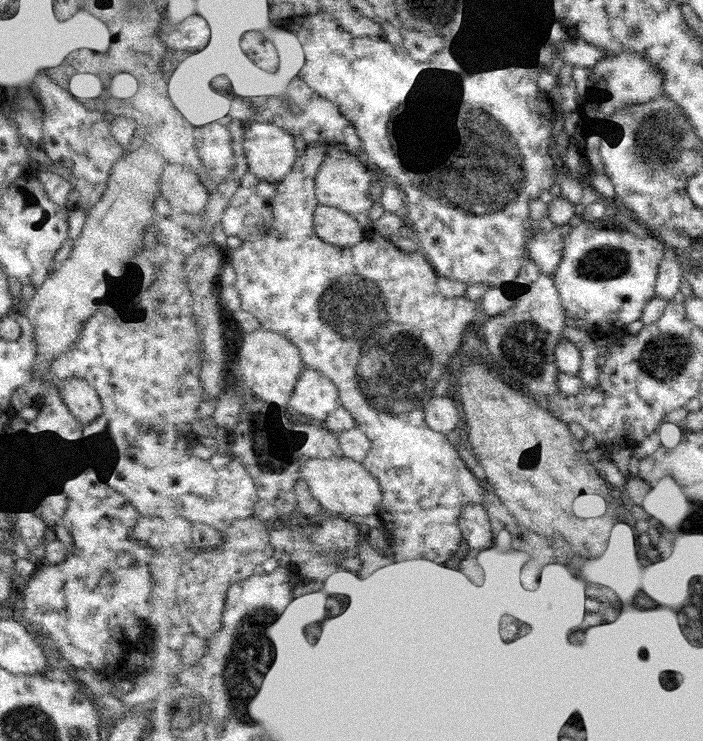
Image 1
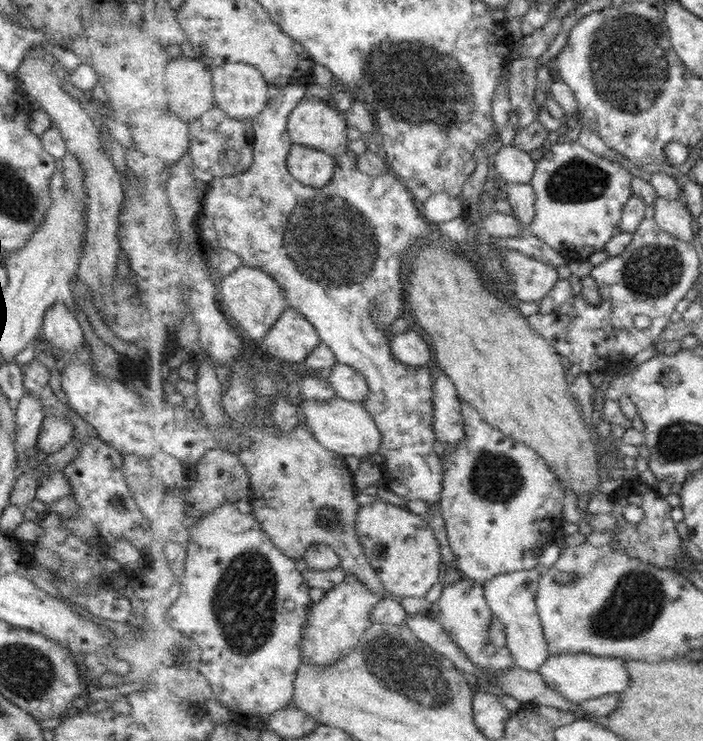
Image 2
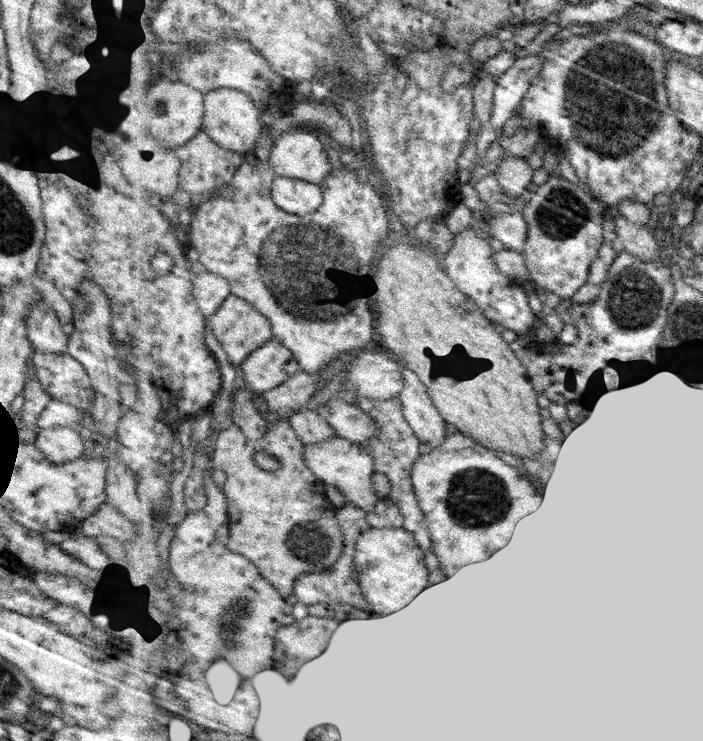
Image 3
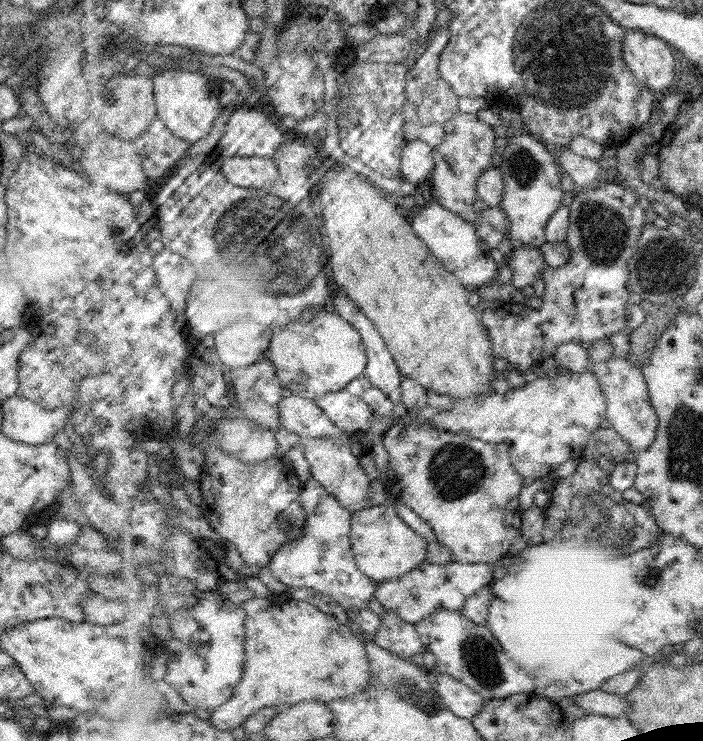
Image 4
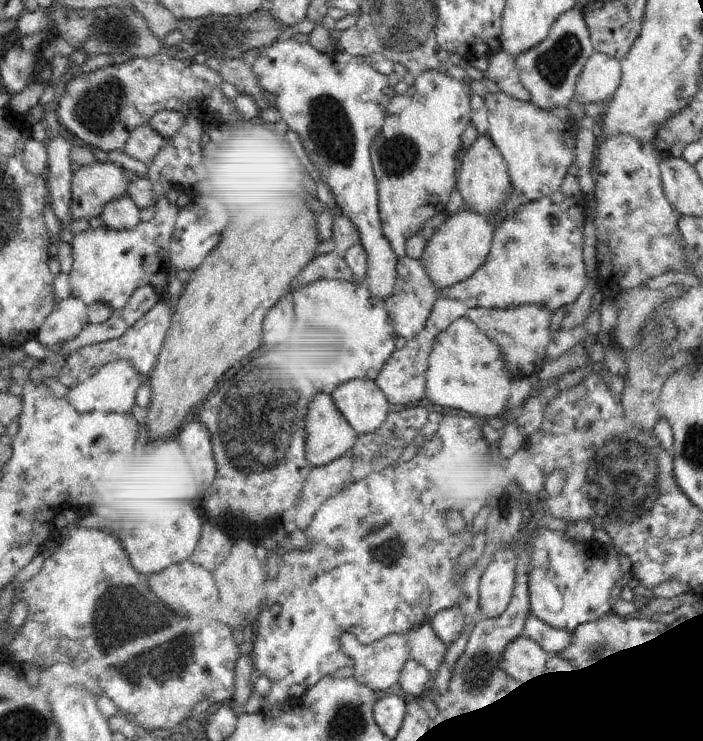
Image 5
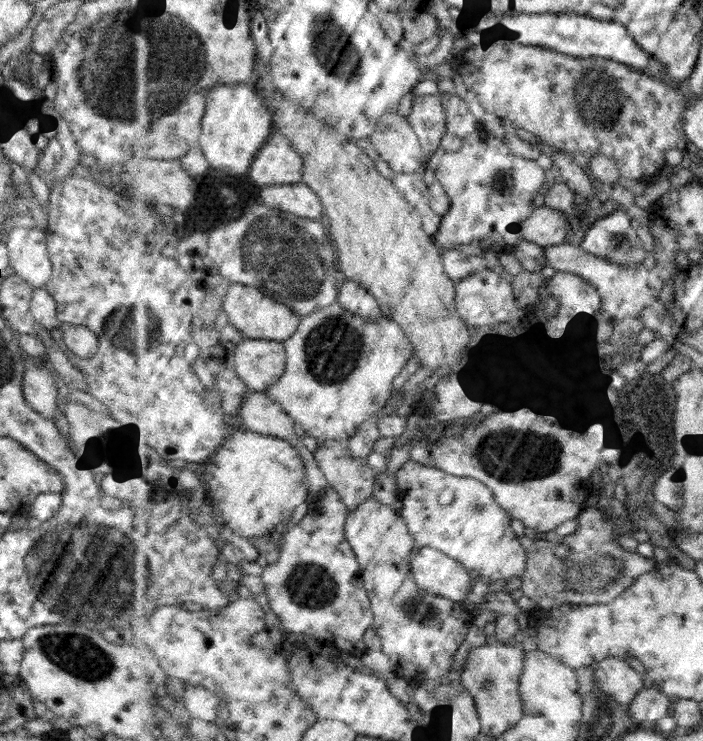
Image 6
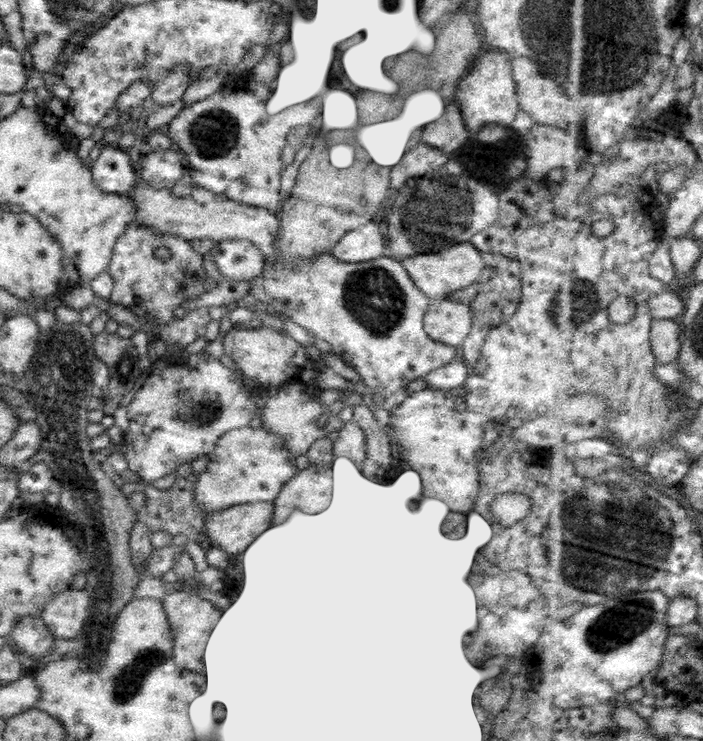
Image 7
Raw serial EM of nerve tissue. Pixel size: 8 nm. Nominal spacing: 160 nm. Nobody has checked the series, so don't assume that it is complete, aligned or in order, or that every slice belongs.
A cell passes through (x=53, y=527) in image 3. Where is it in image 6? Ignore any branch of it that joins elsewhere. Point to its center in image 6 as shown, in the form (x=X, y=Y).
(x=0, y=475)

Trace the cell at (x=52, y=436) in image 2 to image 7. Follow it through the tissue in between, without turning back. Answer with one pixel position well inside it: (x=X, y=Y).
(x=665, y=339)

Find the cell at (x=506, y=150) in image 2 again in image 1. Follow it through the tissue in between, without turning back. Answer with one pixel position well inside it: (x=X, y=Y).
(x=546, y=247)

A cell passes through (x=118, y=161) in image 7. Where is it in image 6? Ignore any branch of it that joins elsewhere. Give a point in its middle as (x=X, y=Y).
(x=612, y=238)

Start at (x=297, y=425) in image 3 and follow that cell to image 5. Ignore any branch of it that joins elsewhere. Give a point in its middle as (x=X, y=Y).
(x=408, y=306)

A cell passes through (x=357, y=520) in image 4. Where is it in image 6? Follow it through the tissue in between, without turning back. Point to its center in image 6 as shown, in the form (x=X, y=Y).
(x=437, y=572)

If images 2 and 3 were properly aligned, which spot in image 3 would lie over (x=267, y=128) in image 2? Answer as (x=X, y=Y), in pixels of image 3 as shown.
(x=257, y=155)

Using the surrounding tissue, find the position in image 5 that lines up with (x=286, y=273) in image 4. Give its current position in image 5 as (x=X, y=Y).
(x=277, y=380)

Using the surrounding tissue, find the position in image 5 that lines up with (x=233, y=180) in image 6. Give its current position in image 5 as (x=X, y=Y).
(x=210, y=511)

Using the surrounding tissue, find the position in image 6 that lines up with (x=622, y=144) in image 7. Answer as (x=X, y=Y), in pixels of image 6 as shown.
(x=90, y=176)

